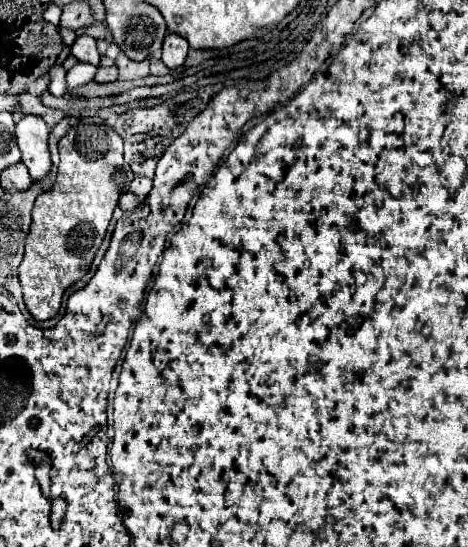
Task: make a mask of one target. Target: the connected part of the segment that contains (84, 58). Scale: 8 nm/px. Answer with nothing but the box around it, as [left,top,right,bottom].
[72,36,100,66]

